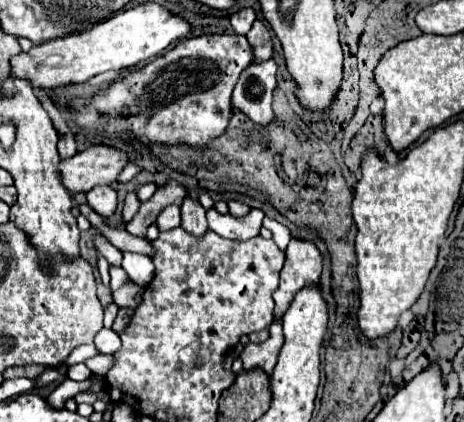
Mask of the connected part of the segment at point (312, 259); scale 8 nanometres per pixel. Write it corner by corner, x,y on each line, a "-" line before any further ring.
293,238
285,250
285,256
287,258
281,270
281,284
273,294
275,318
285,314
297,290
319,280
323,268
323,254
311,240

